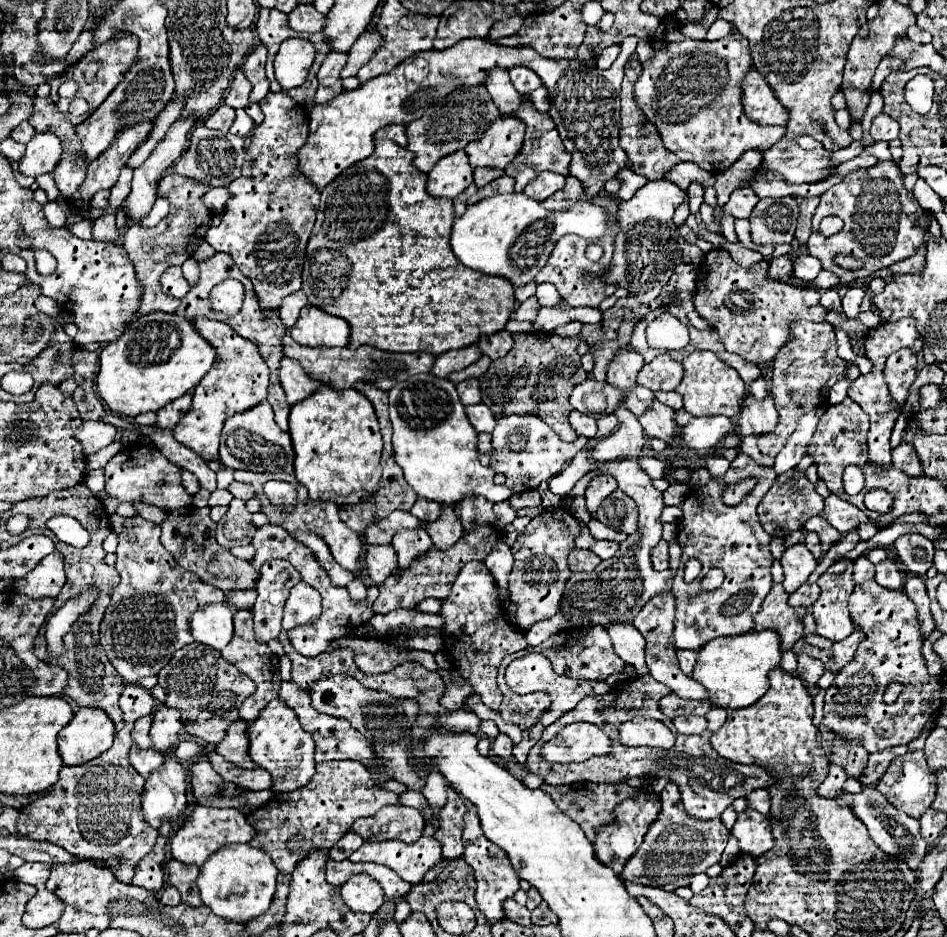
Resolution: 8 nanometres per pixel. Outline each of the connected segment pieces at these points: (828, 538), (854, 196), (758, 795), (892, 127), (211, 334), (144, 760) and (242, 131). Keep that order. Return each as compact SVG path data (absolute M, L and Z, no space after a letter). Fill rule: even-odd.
M820 515L808 519L804 527L806 527L806 531L814 531L814 533L820 537L820 543L822 543L822 555L828 553L828 549L830 549L836 541L842 539L842 535L840 535L826 519L822 519Z
M880 161L876 167L858 169L848 173L842 183L830 187L822 197L812 217L812 235L808 239L808 253L820 259L822 269L834 273L840 283L852 283L860 277L868 277L878 269L886 269L898 261L908 259L922 245L922 237L928 227L928 211L924 211L914 195L904 189L902 173L896 161ZM828 215L836 215L844 221L844 229L832 237L820 235L820 221ZM838 253L854 253L864 261L860 271L846 271L832 263Z
M756 789L748 797L748 809L756 809L758 813L768 813L770 811L770 793L766 789Z
M880 113L874 117L872 121L872 129L870 129L870 135L876 139L876 141L892 141L898 137L898 125L892 117Z
M194 317L192 325L216 349L216 361L212 369L204 375L200 385L194 389L192 407L184 415L184 419L180 419L174 427L174 437L206 461L218 461L218 443L224 421L266 399L270 371L264 359L260 357L258 347L252 341L234 333L230 325L208 317Z
M132 747L130 749L130 765L146 779L150 775L152 769L160 767L164 761L164 755L162 753L156 753L154 749L138 749L138 747Z
M236 109L236 121L232 123L230 133L240 135L240 137L246 137L252 129L254 129L254 121L246 115L246 111L244 111L244 109Z

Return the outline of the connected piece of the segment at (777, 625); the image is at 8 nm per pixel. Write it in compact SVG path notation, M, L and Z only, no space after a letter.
M774 583L770 593L764 599L764 605L760 613L756 613L754 619L754 631L772 629L780 635L780 649L788 651L792 645L804 637L804 607L790 607L788 605L788 593L780 583Z

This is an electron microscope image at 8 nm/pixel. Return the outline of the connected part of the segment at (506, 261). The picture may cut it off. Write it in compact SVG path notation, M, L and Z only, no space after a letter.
M510 193L494 195L470 205L452 225L450 247L468 269L508 277L514 287L522 287L534 281L536 273L546 265L556 241L562 235L578 233L580 237L596 239L606 235L610 227L608 213L590 201L580 201L568 211L552 213L524 193Z

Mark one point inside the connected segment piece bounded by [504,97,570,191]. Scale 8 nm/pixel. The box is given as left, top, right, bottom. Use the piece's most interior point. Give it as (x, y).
(543, 150)

